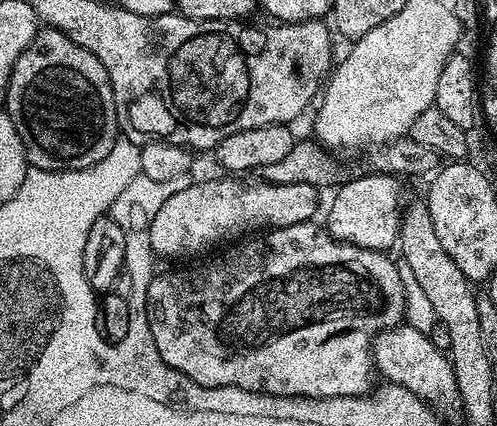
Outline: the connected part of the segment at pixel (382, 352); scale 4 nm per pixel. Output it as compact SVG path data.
M400 325L382 328L371 340L371 358L382 378L384 375L392 384L412 391L428 405L445 402L450 395L452 398L456 390L455 370L451 367L450 358L436 349L428 332L419 331L416 327Z

